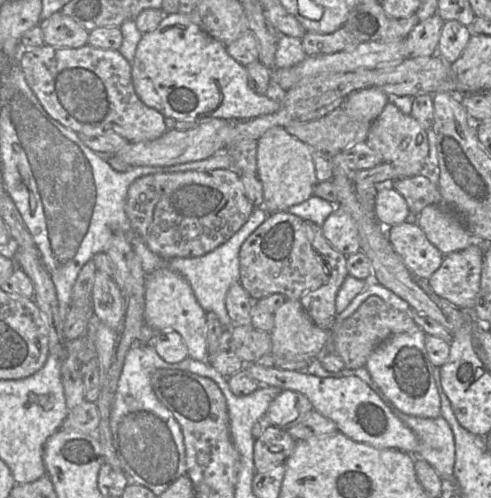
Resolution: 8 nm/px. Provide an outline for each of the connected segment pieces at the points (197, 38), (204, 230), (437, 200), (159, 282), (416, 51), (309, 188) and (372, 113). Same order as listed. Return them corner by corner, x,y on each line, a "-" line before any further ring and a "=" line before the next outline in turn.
166,14
152,31
143,33
131,66
132,82
139,99
164,117
177,120
220,118
224,120
249,120
279,110
281,103
276,95
260,95
248,85
246,67
227,52
226,46
200,29
181,14
=
234,169
155,173
137,178
129,186
125,205
132,232
163,258
198,257
227,242
249,219
255,209
246,197
240,174
=
426,175
397,179
390,184
404,197
411,213
419,215
426,206
442,204
438,185
=
159,268
145,276
145,309
144,321
155,331
170,329
177,331
183,338
188,349
188,355
199,361
206,361
207,348
207,323
206,312
196,299
196,296
188,281
179,273
168,268
=
437,13
419,22
405,38
408,57
432,56
436,54
444,22
=
281,126
268,129
257,141
257,175
263,185
261,207
271,214
285,211
309,199
318,182
313,161
314,150
=
365,88
352,92
341,107
355,120
372,123
388,103
389,95
378,88

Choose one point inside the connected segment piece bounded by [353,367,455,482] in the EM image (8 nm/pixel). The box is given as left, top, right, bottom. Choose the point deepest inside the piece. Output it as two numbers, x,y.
435,443

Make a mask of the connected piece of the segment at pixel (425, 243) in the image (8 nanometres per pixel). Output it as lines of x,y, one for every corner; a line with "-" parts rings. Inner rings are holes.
403,222
383,227
387,227
390,244
413,274
429,279
441,266
444,255
417,224

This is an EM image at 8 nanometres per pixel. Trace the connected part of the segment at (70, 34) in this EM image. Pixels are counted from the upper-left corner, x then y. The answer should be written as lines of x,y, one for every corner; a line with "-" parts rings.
61,11
42,20
39,27
49,46
79,48
88,44
89,31

